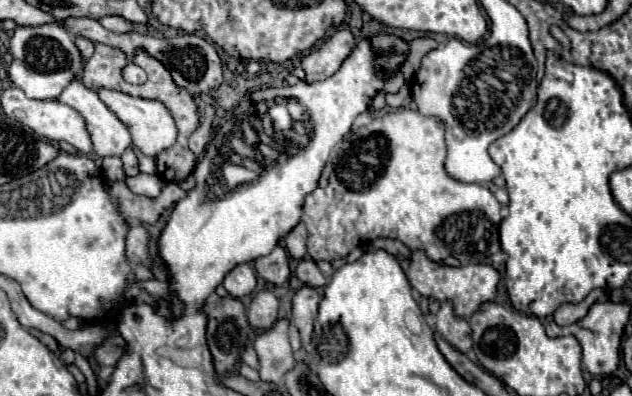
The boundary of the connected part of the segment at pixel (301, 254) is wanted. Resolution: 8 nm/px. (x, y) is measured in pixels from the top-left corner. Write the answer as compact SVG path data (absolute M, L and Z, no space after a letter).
M299 222L287 236L285 236L285 246L287 246L287 252L293 256L293 258L297 258L297 260L301 260L301 258L305 258L305 242L307 242L307 230L305 230L305 224L303 222Z

